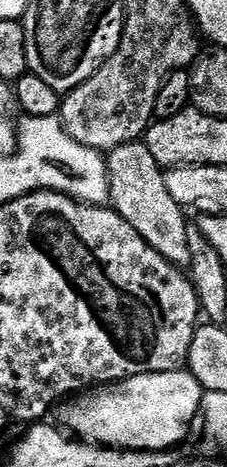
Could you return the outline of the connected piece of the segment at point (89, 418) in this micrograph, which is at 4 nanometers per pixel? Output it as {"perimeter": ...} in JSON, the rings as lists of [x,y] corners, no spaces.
{"perimeter":[[[187,369],[160,371],[78,394],[62,402],[56,411],[58,421],[70,431],[68,434],[82,444],[123,451],[167,451],[188,440],[185,438],[193,422],[198,422],[203,411],[203,392]]]}

